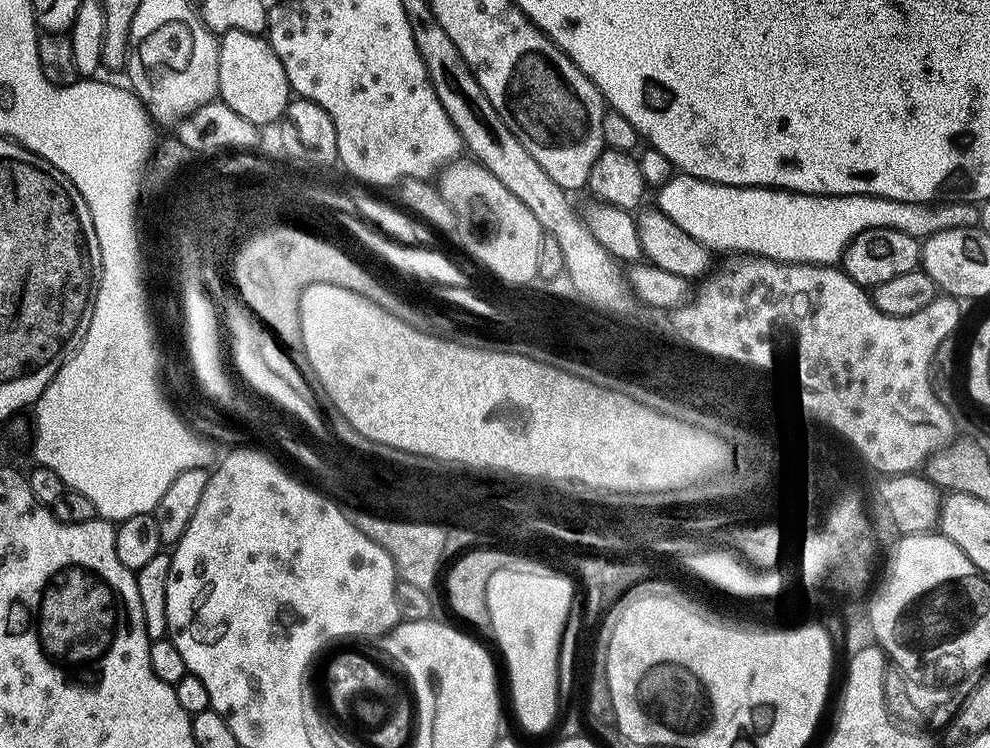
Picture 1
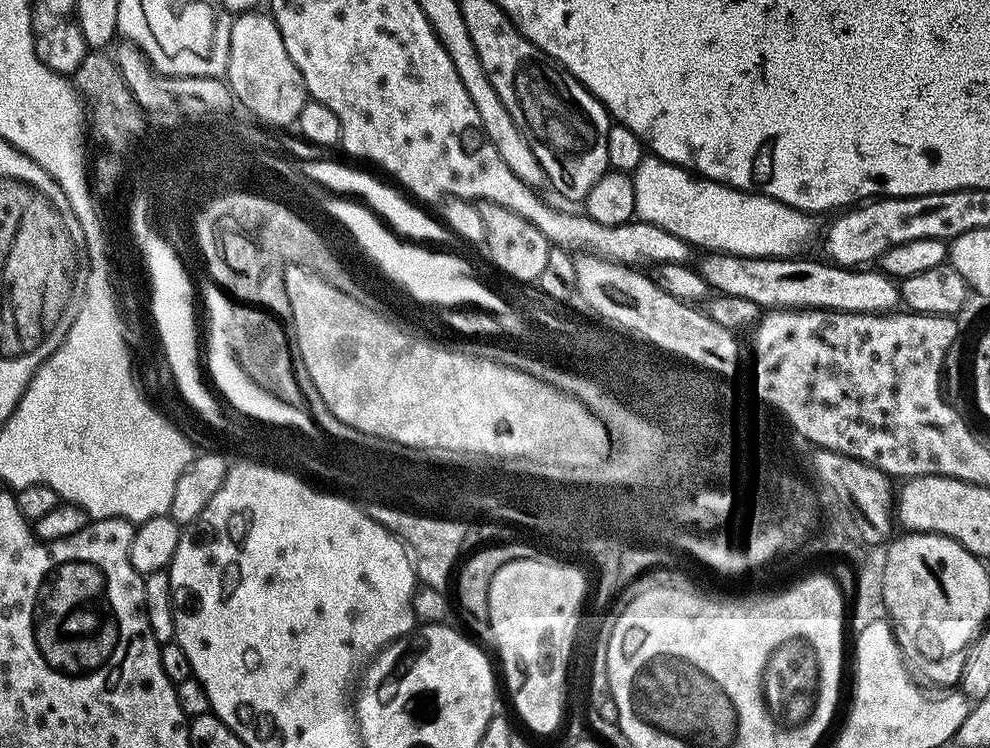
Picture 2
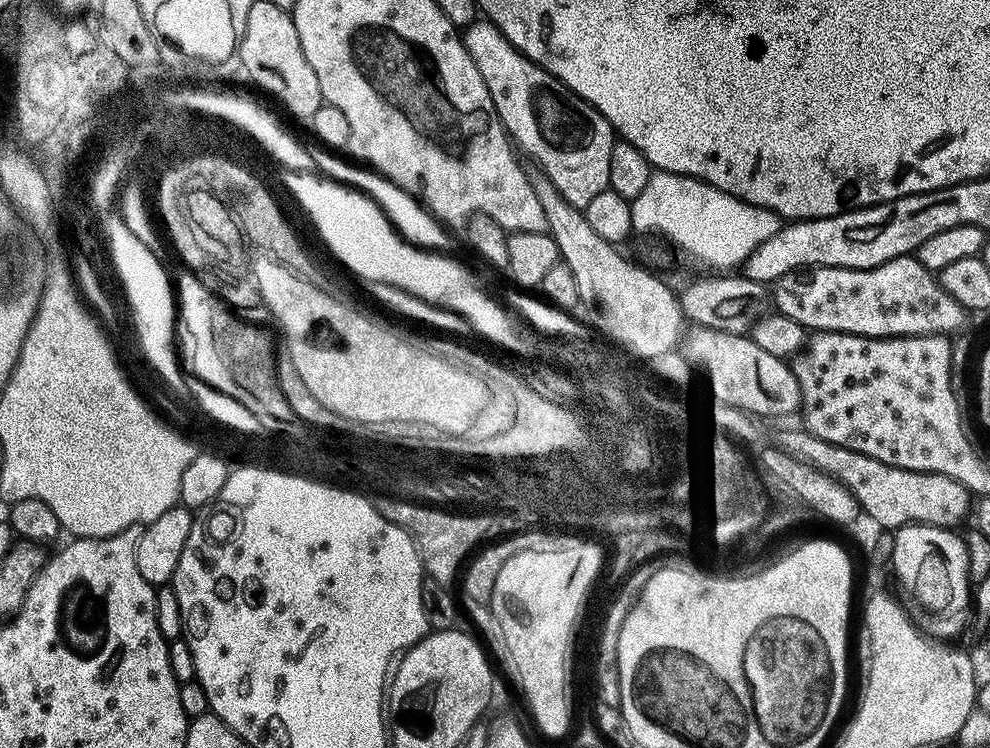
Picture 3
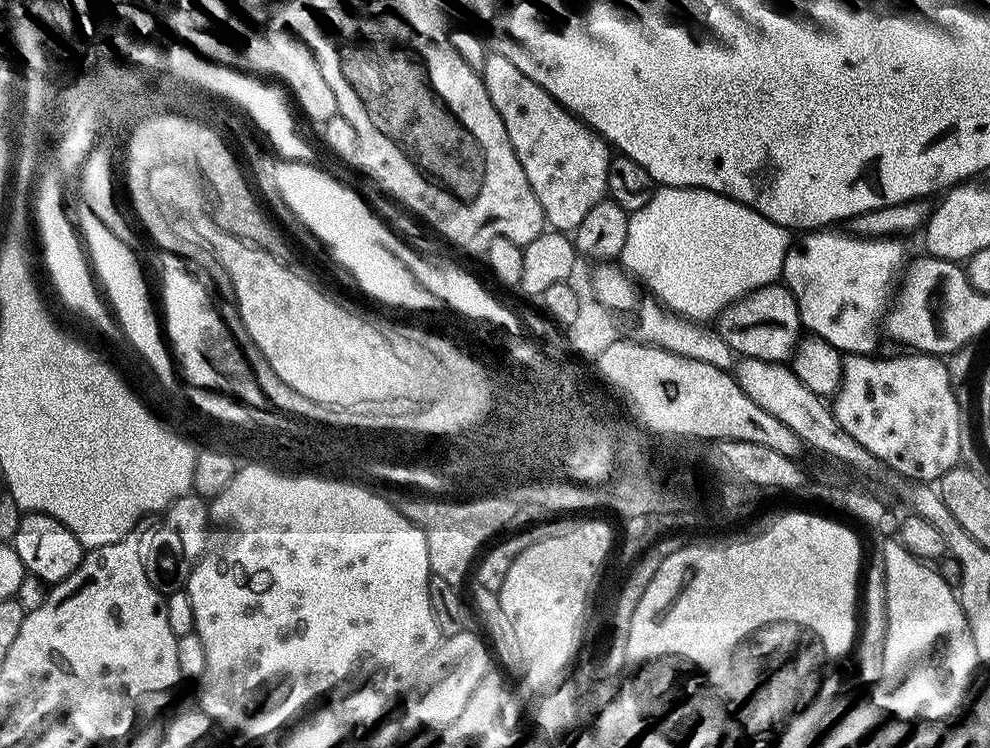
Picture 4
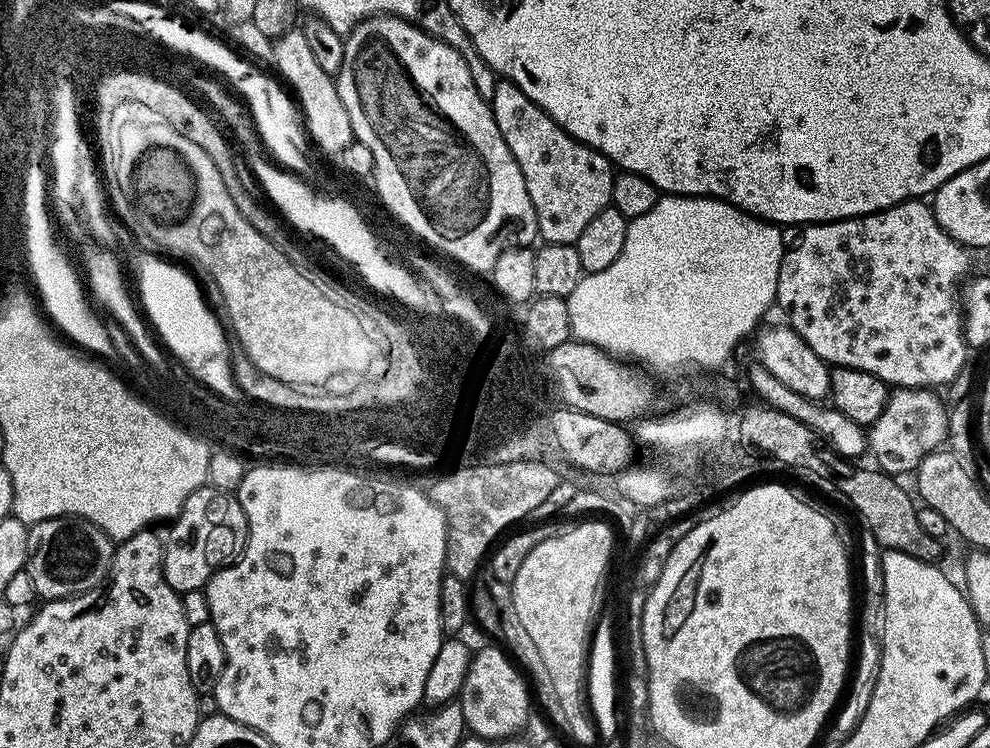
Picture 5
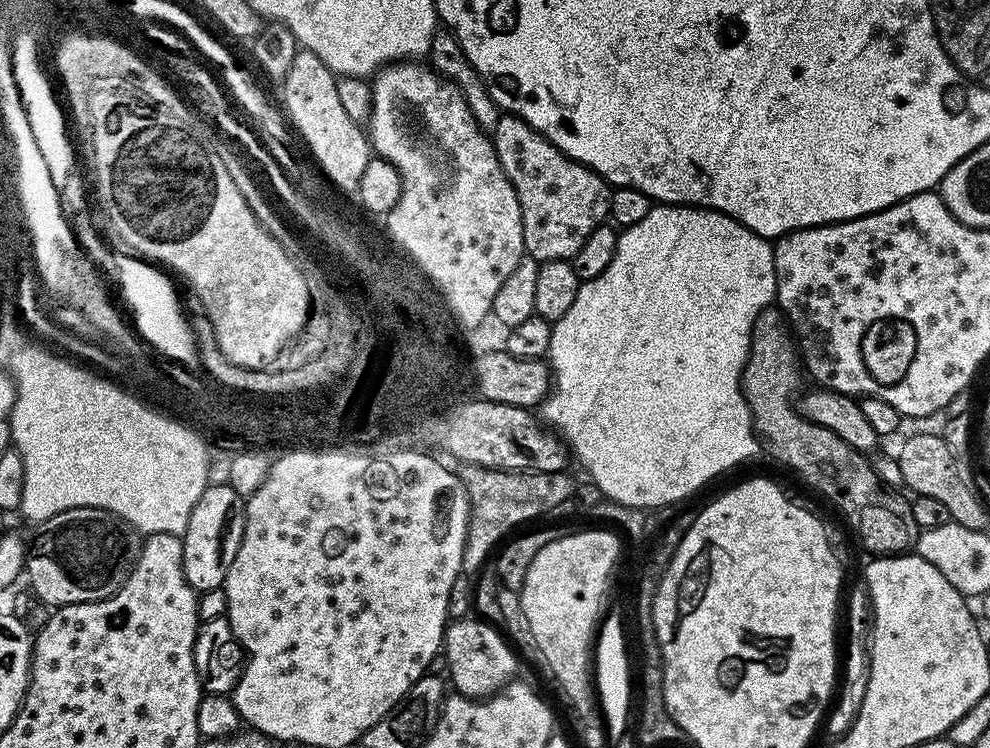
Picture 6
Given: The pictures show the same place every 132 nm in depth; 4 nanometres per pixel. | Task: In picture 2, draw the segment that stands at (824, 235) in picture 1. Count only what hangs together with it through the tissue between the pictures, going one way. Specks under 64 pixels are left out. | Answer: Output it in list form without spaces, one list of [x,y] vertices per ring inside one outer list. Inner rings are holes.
[[[645,155],[643,162],[631,173],[631,178],[634,182],[635,219],[658,226],[697,249],[704,248],[700,250],[732,252],[736,256],[784,258],[795,253],[792,251],[802,247],[812,236],[813,217],[809,213],[800,212],[769,196],[742,192],[738,188],[728,187],[727,184],[719,184],[717,180],[703,179],[689,172],[687,168],[667,164],[659,156]]]

